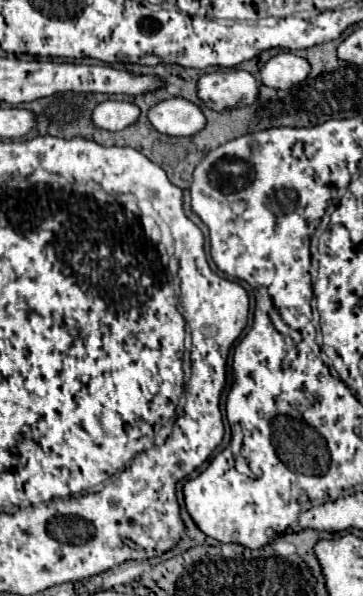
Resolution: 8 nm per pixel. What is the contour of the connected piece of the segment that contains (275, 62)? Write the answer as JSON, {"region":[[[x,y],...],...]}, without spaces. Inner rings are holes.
{"region":[[[294,53],[274,55],[260,71],[260,81],[274,89],[290,89],[302,83],[310,73],[310,63]]]}

